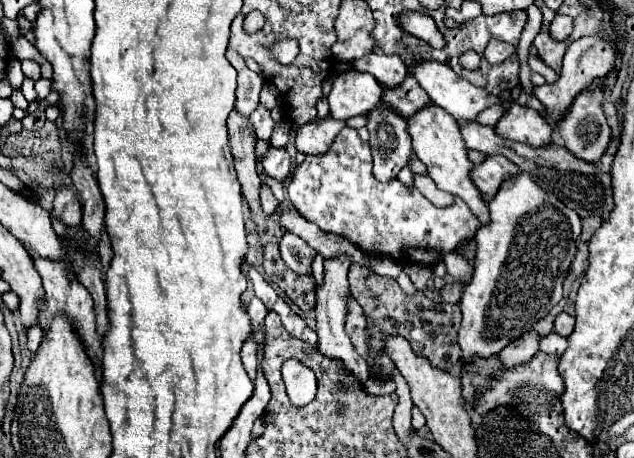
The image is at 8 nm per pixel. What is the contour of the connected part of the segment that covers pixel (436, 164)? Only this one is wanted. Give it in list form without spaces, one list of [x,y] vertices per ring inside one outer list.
[[[429,105],[427,109],[423,109],[423,113],[415,113],[415,117],[409,117],[407,127],[409,127],[409,135],[413,139],[413,151],[425,163],[427,175],[435,181],[435,185],[441,191],[447,191],[455,197],[461,197],[469,205],[471,213],[479,219],[479,223],[487,225],[489,223],[489,209],[487,209],[483,195],[479,193],[479,189],[475,189],[475,183],[469,177],[473,163],[467,157],[467,147],[461,137],[457,121],[449,113],[439,109],[437,105]]]

